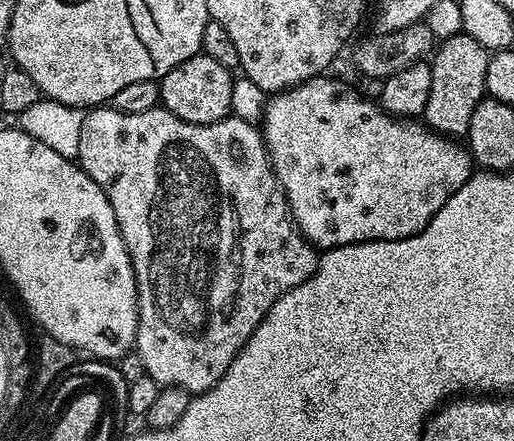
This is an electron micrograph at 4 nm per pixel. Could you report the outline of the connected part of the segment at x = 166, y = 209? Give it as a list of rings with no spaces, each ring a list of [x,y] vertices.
[[[94,107],[82,118],[80,147],[76,161],[82,166],[82,170],[101,187],[108,203],[112,203],[112,211],[116,215],[116,223],[122,232],[136,275],[138,330],[134,349],[140,355],[140,359],[144,359],[146,376],[151,377],[159,387],[168,385],[180,387],[192,395],[206,393],[228,371],[232,359],[236,359],[236,355],[244,347],[252,331],[260,327],[264,315],[268,315],[276,299],[292,291],[292,287],[304,283],[304,279],[308,279],[316,271],[319,250],[314,250],[306,242],[307,238],[290,218],[286,196],[276,179],[270,159],[271,157],[266,154],[266,143],[262,139],[261,132],[251,122],[233,115],[216,123],[197,125],[188,123],[161,107],[152,111],[140,111],[136,115],[124,115],[124,111],[116,111],[112,107]]]

